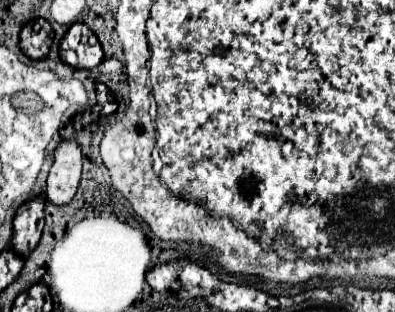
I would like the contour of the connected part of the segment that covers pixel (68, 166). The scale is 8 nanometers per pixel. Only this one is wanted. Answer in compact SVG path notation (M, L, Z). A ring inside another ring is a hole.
M62 140L54 152L54 164L48 174L46 198L56 204L68 204L76 194L82 170L82 152L76 140Z

